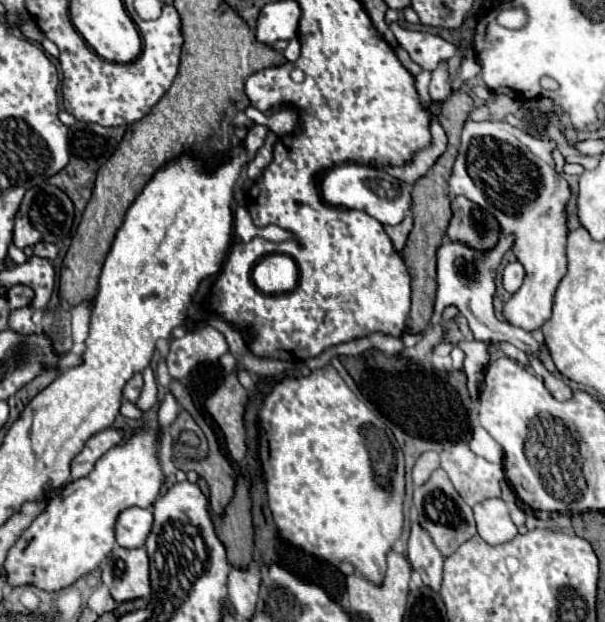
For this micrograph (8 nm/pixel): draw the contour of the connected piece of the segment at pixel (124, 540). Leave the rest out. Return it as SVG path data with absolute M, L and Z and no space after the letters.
M127 508L115 524L117 544L123 548L139 548L151 530L153 514L149 508Z

